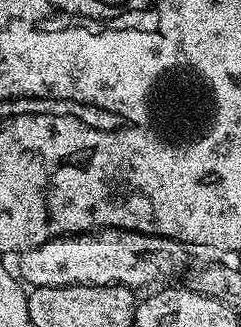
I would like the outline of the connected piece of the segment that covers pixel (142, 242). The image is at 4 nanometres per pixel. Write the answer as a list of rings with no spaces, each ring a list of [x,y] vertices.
[[[106,227],[100,233],[61,235],[29,251],[20,252],[19,275],[30,288],[62,287],[63,285],[121,285],[122,287],[152,288],[154,285],[169,285],[190,270],[186,244],[177,239],[162,239],[159,235],[144,235],[138,231],[124,231],[118,227]]]

